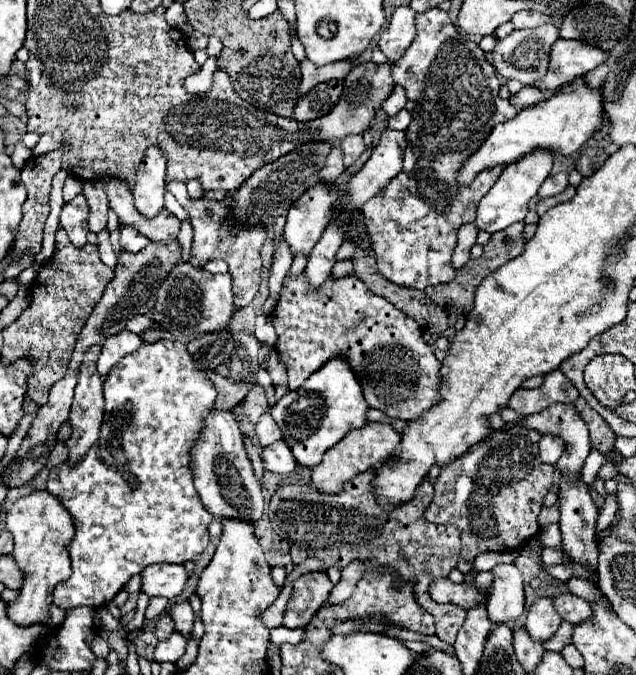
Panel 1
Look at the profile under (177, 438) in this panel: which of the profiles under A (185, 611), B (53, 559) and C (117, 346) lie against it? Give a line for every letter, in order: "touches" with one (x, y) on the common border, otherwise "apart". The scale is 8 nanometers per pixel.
A: apart
B: touches (69, 542)
C: touches (120, 359)

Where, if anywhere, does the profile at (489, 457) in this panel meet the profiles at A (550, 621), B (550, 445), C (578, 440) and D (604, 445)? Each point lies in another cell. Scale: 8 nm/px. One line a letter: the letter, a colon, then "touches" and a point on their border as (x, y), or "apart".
A: apart
B: touches (539, 456)
C: touches (522, 427)
D: apart

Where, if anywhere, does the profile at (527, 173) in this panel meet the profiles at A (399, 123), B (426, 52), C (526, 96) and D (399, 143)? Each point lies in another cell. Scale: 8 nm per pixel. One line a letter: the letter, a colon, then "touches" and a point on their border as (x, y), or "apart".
A: apart
B: touches (487, 193)
C: apart
D: apart

